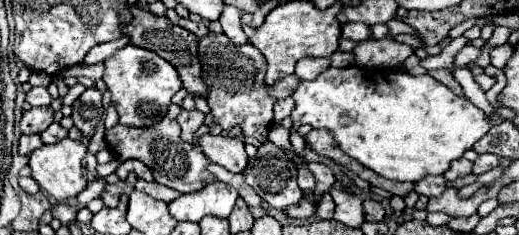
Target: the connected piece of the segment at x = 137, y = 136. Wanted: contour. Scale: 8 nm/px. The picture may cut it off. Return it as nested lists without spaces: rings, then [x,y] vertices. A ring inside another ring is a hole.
[[[171,103],[167,115],[153,129],[135,129],[135,127],[125,127],[125,125],[117,123],[115,127],[107,129],[105,141],[107,141],[109,149],[115,151],[121,161],[127,161],[127,159],[143,161],[151,169],[157,183],[177,189],[179,193],[193,193],[193,191],[199,191],[205,185],[213,183],[215,177],[207,171],[209,159],[203,155],[201,147],[181,141],[181,137],[179,137],[181,129],[175,121],[179,111],[181,111],[181,107]],[[201,181],[209,181],[209,183],[201,183]]]

